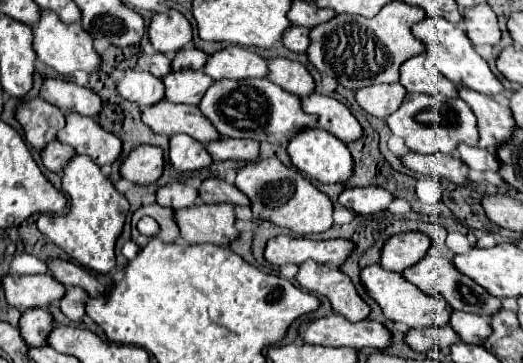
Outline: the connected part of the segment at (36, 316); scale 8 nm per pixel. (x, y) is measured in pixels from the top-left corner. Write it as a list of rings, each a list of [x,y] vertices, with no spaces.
[[[29,309],[23,311],[21,321],[19,321],[19,331],[21,337],[29,347],[43,347],[47,345],[49,331],[53,331],[55,319],[47,309]]]

